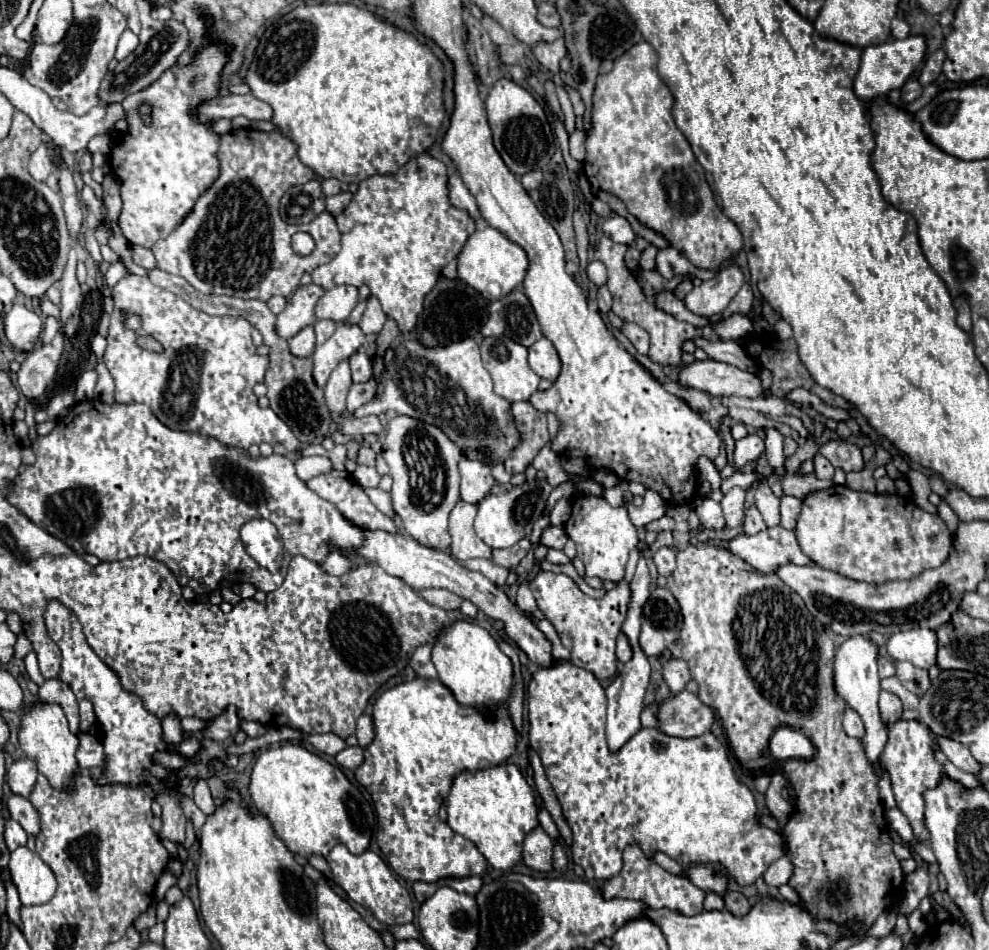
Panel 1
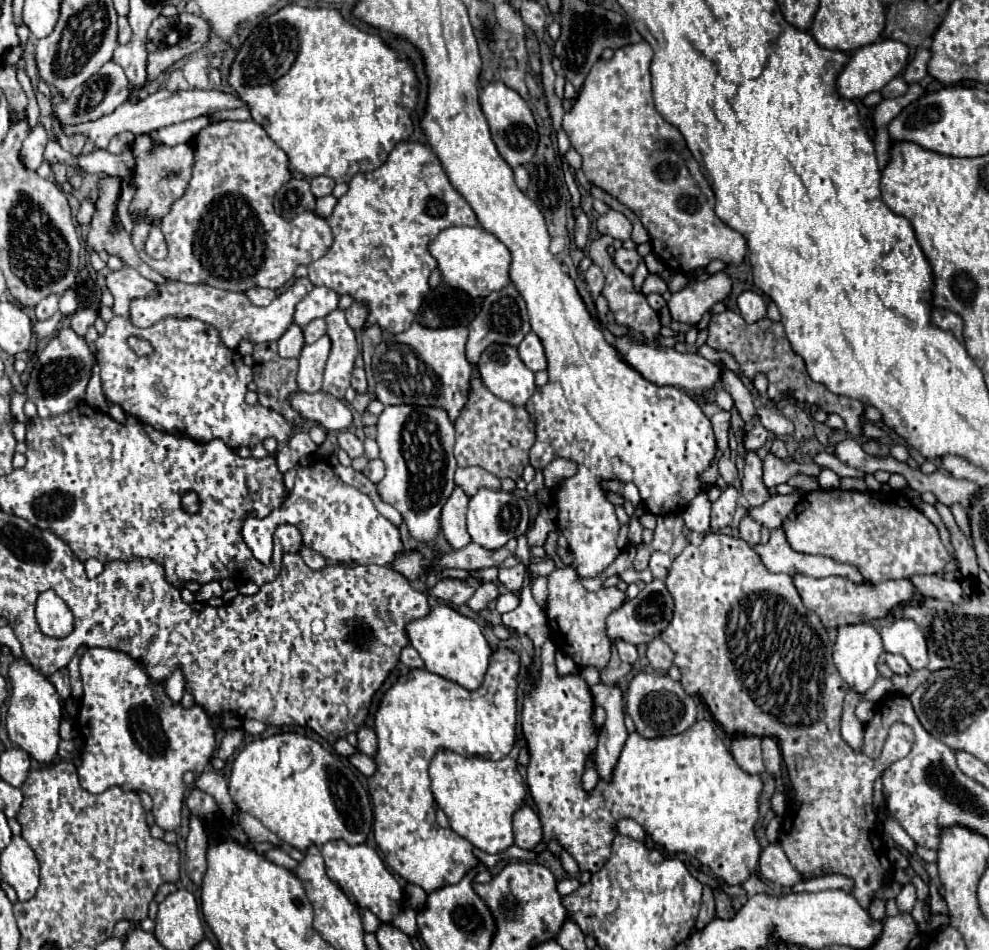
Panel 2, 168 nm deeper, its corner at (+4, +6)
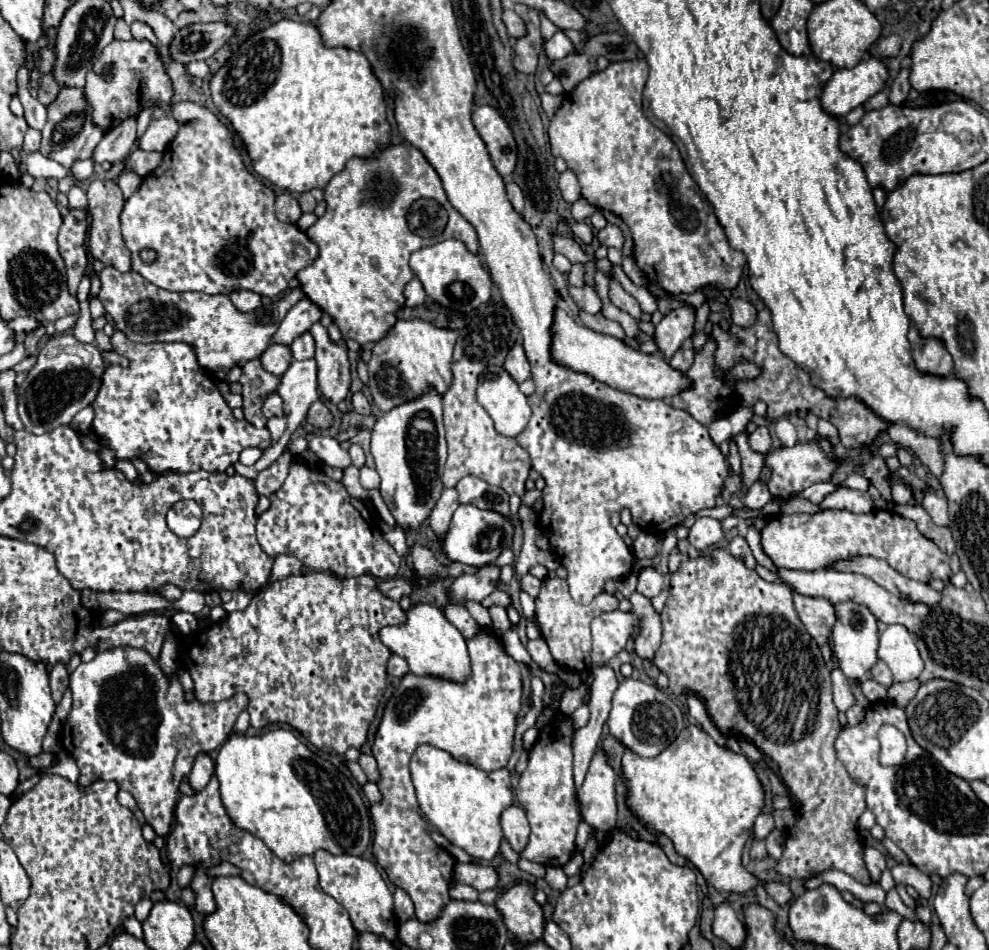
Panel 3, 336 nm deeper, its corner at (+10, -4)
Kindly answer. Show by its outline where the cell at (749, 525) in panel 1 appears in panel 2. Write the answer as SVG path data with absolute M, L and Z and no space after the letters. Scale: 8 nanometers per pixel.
M750 515L740 521L740 537L750 545L756 545L760 541L760 525Z

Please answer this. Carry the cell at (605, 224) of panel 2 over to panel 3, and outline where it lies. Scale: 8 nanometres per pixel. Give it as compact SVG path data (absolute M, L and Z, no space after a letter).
M606 225L602 231L596 233L598 241L604 245L604 247L616 247L616 249L622 249L624 245L624 235L622 231L616 227L616 225Z

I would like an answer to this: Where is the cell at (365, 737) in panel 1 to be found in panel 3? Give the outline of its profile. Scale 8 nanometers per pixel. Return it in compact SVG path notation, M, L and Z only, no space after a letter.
M362 753L360 759L358 759L358 763L364 769L364 773L368 775L368 781L372 781L372 783L378 783L380 781L380 773L378 773L378 767L376 767L376 759L372 755Z

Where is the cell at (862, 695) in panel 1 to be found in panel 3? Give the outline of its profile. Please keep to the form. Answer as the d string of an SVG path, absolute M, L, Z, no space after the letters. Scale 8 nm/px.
M836 603L836 623L834 623L834 649L836 657L840 661L840 669L848 679L860 679L864 673L868 673L876 661L878 661L878 625L876 617L868 611L868 607L860 603Z

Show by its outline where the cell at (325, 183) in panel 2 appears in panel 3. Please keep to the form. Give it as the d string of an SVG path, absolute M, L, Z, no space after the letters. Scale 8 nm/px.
M312 189L312 191L302 193L302 195L300 195L300 199L298 199L302 213L312 213L312 211L314 211L314 207L322 201L322 197L324 197L324 195L322 195L322 191L320 191L320 189Z

